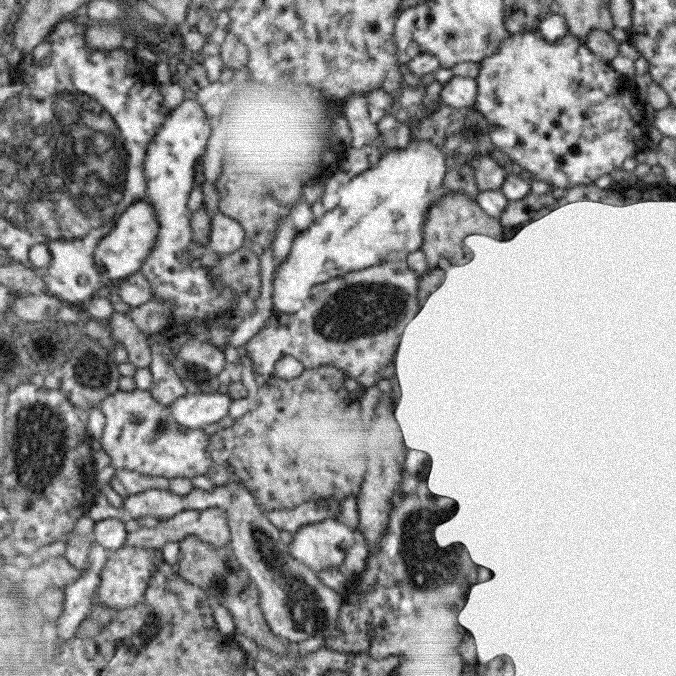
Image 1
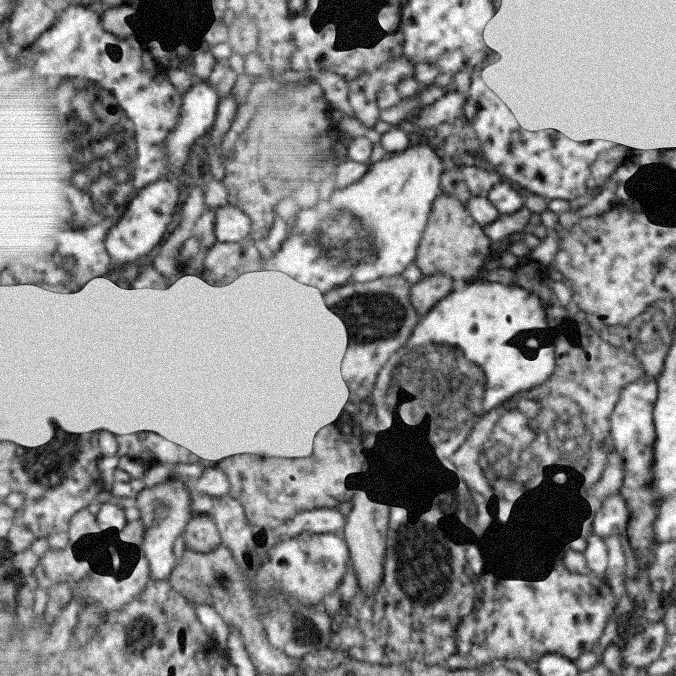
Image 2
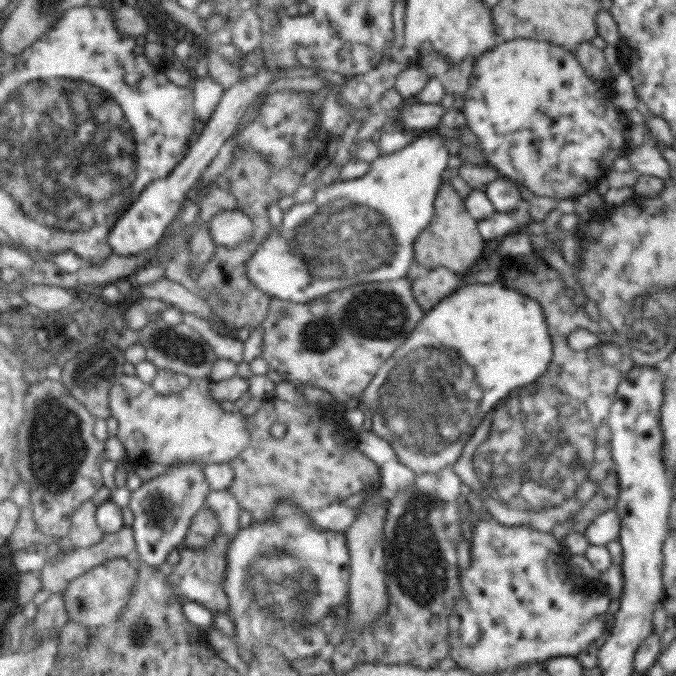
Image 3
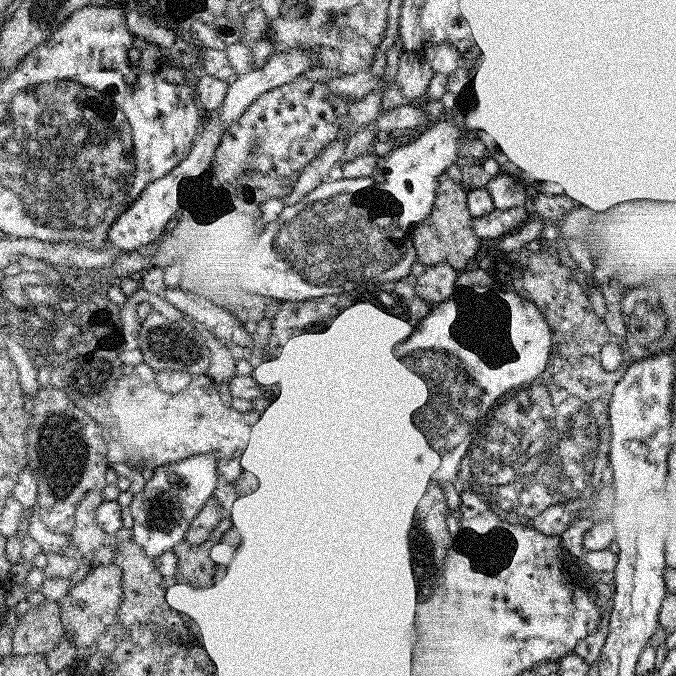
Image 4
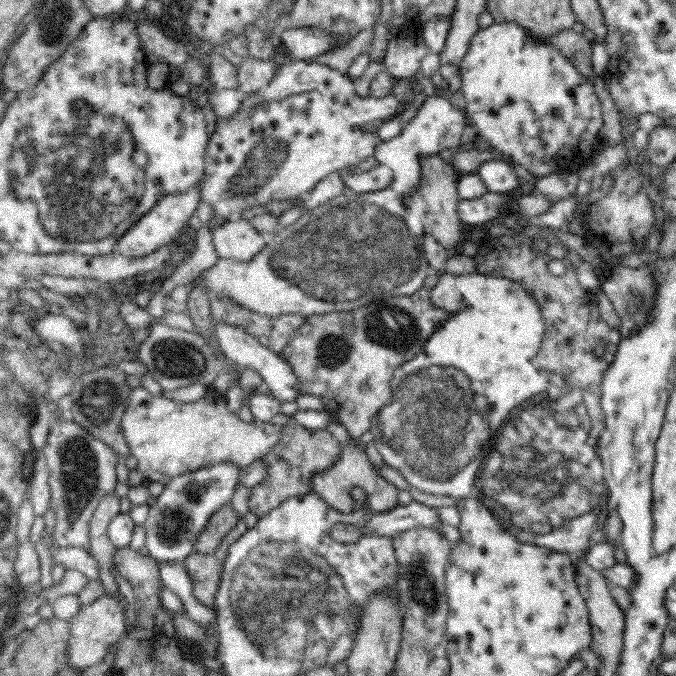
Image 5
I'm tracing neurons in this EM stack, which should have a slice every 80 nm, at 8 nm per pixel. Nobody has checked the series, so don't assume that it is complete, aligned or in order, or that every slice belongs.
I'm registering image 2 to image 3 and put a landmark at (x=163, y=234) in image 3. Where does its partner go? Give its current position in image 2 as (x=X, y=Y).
(x=163, y=234)

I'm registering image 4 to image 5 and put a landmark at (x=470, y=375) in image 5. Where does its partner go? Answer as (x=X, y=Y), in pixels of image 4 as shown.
(x=460, y=361)

